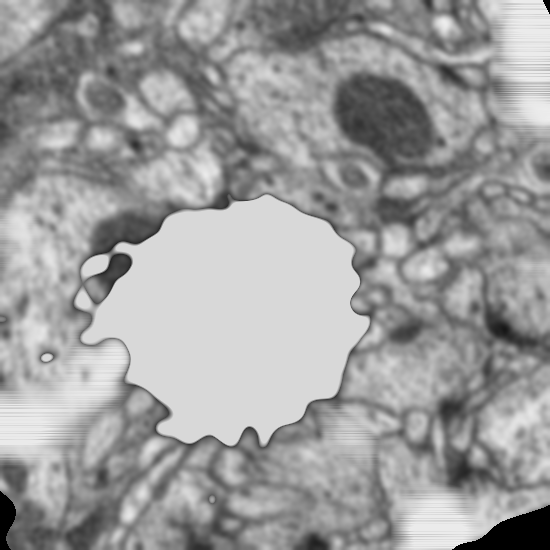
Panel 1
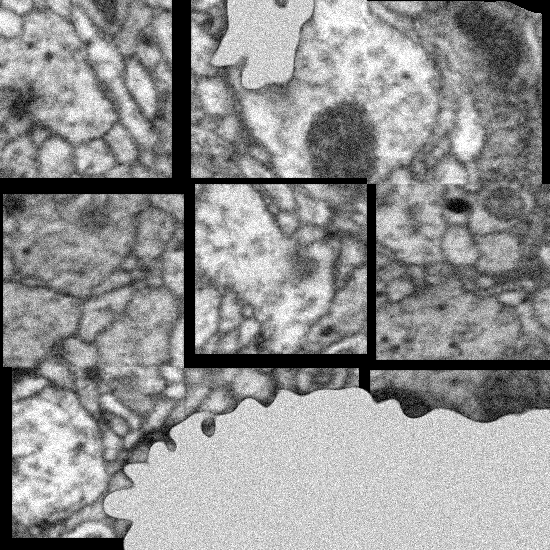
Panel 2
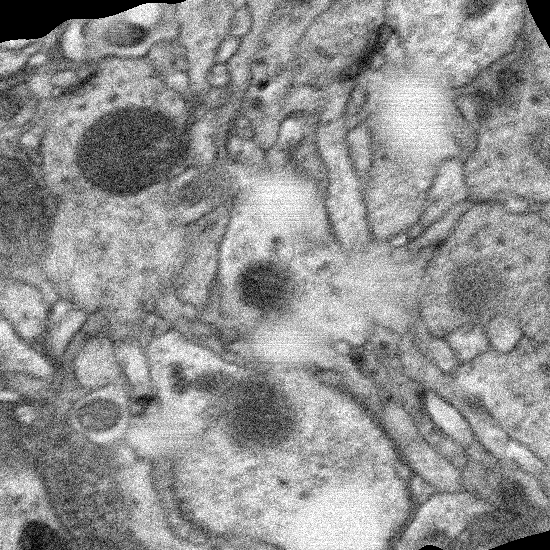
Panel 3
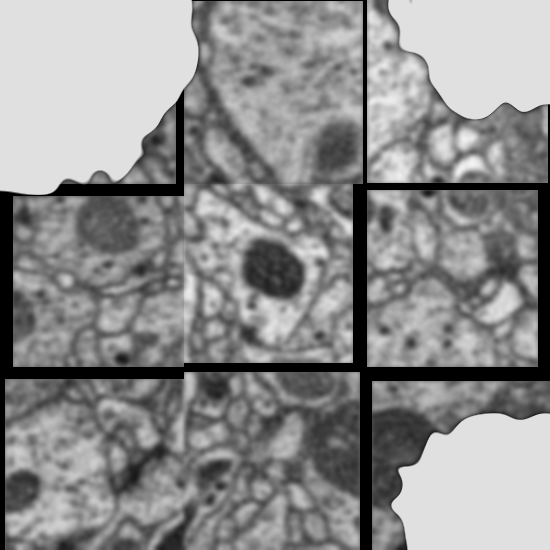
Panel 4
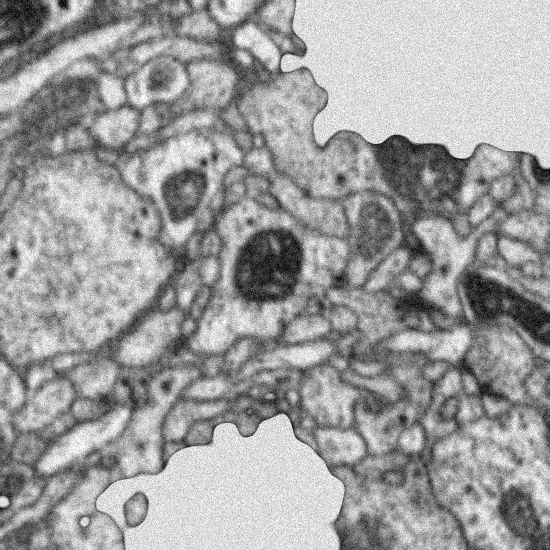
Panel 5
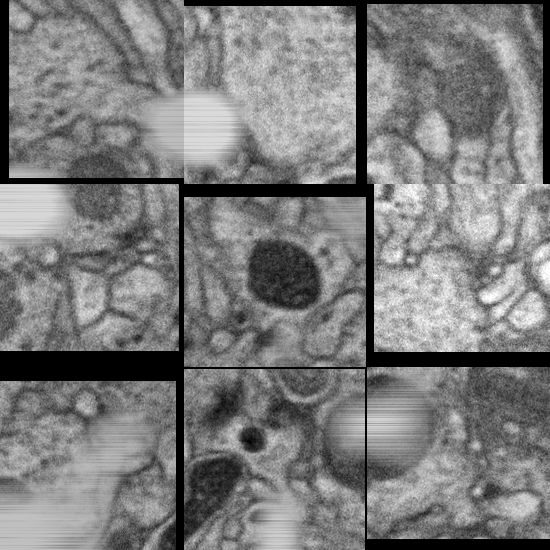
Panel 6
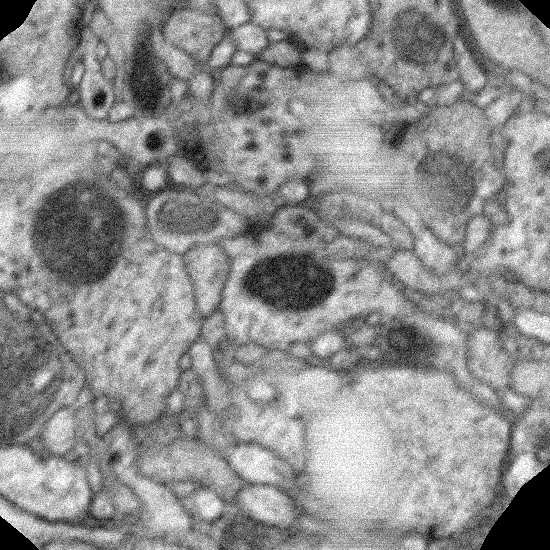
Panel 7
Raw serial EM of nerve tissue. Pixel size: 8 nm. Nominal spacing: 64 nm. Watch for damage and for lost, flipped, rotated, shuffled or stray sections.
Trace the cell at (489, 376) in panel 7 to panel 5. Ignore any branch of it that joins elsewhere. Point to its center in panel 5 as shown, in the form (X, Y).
(91, 379)

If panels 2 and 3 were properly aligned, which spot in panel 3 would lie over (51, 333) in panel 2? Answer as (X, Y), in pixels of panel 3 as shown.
(484, 158)

